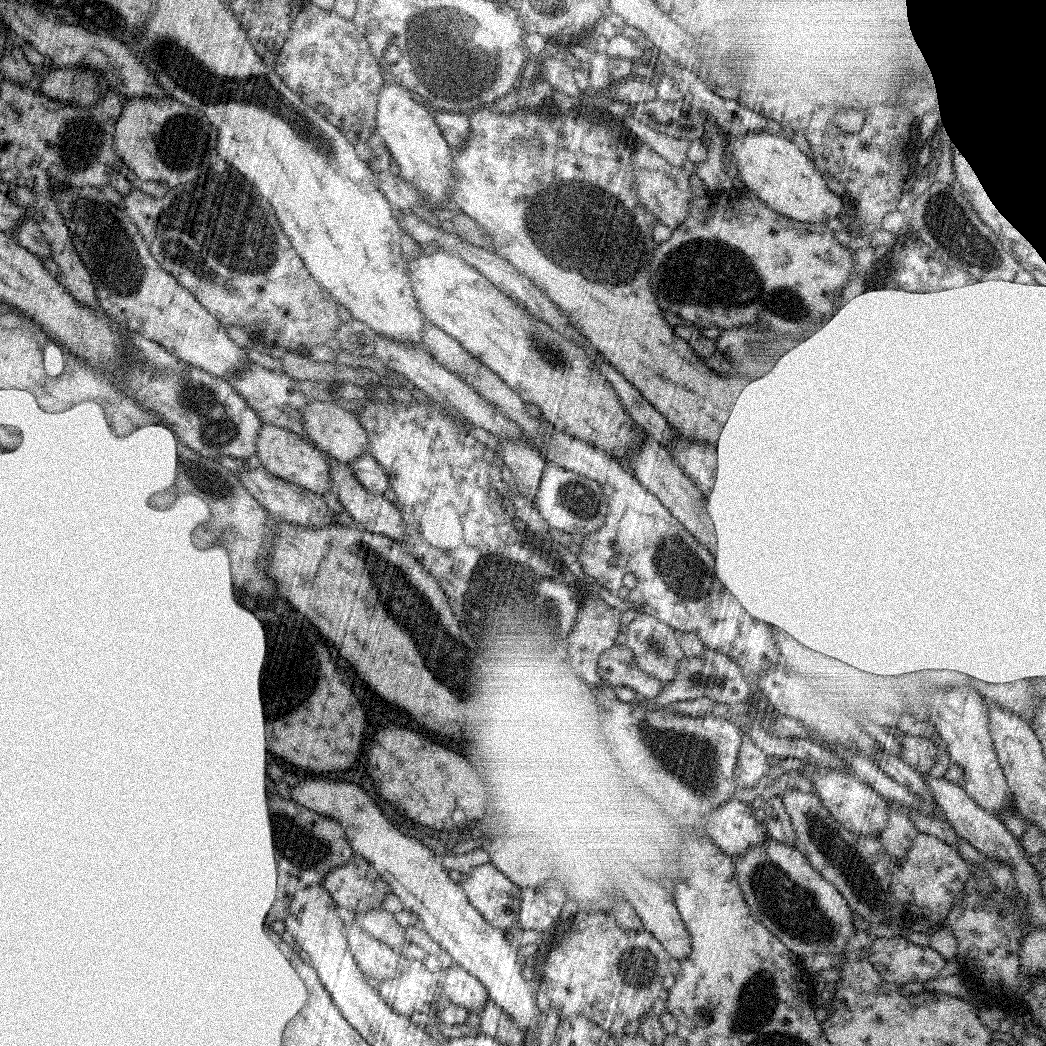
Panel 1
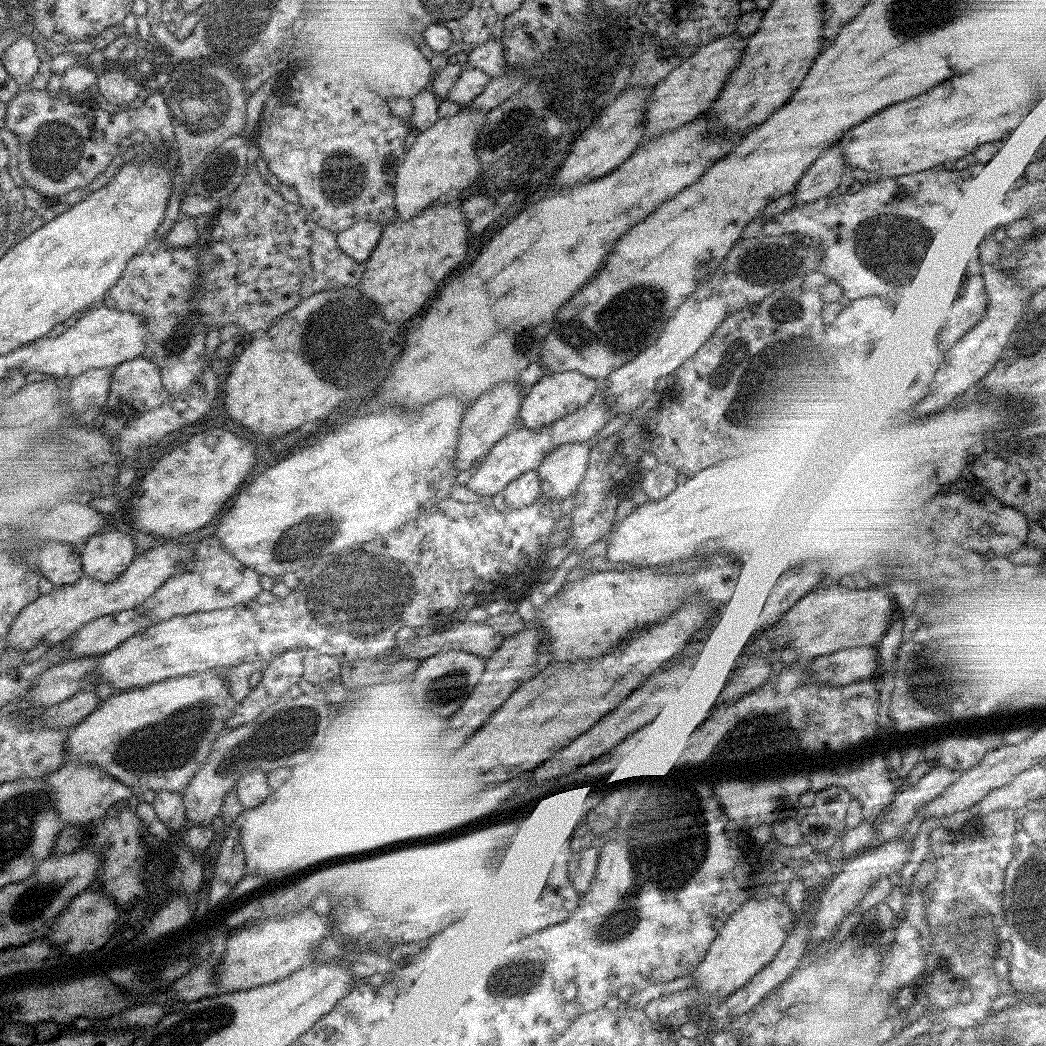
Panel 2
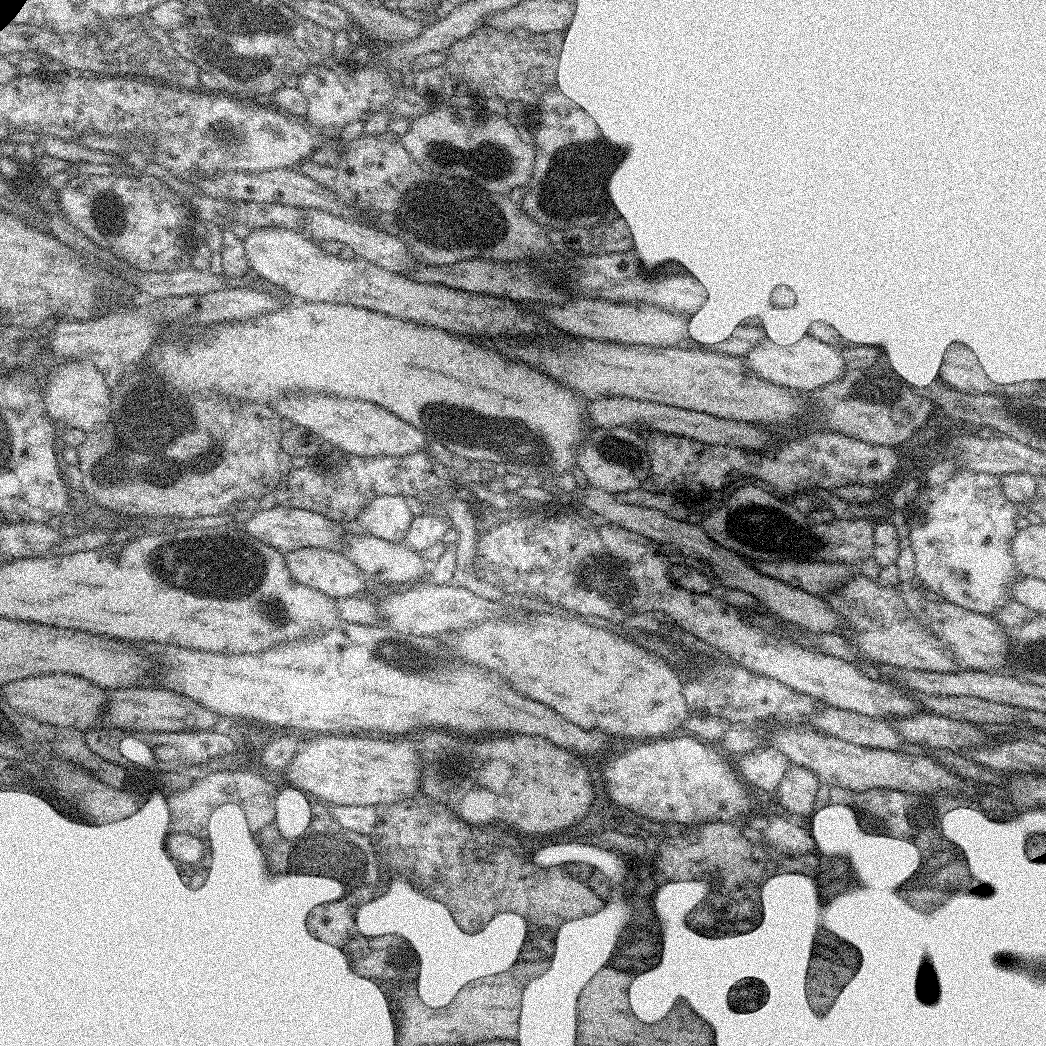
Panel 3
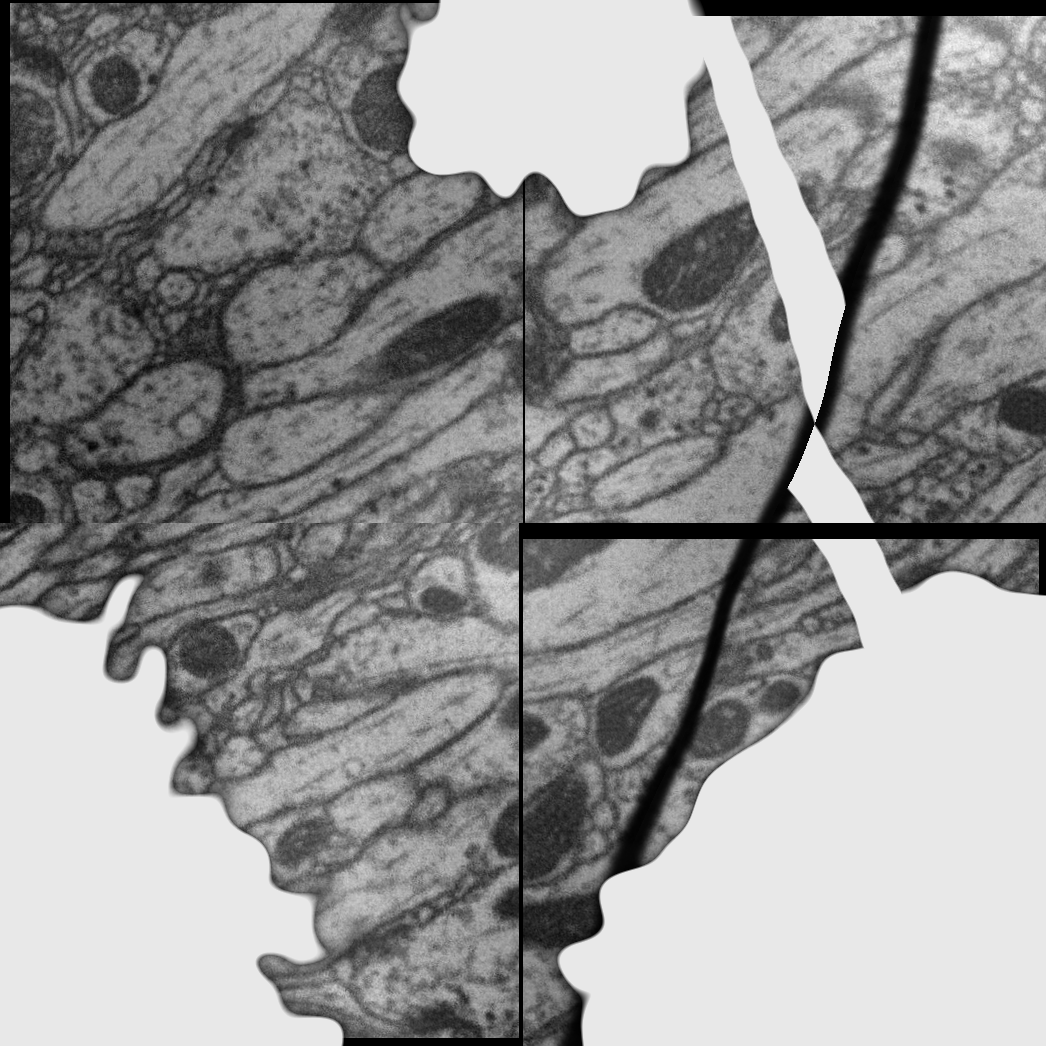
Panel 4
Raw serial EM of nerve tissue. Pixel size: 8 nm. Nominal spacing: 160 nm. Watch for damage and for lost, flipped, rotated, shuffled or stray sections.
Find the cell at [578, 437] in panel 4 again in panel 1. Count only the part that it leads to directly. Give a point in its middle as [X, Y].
[340, 434]

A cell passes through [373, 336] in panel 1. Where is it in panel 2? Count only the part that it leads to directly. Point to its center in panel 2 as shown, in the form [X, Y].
[661, 482]

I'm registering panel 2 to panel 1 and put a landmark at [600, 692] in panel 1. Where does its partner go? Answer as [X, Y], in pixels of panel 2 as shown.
[265, 665]

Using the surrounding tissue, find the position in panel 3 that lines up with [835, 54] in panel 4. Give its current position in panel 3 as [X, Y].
[12, 641]

